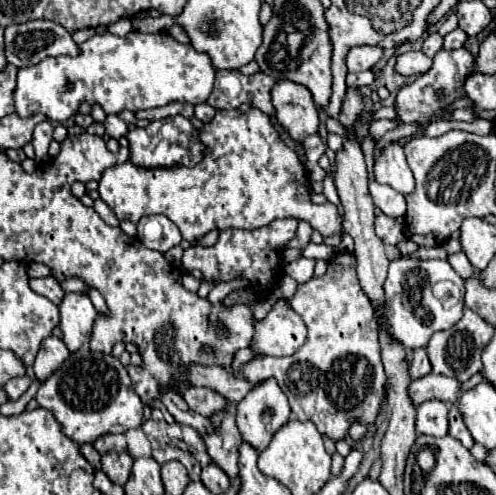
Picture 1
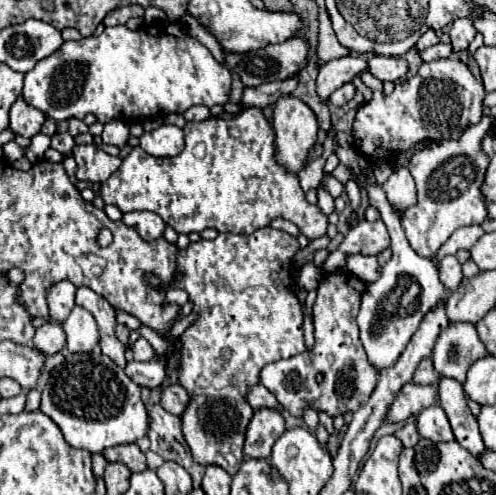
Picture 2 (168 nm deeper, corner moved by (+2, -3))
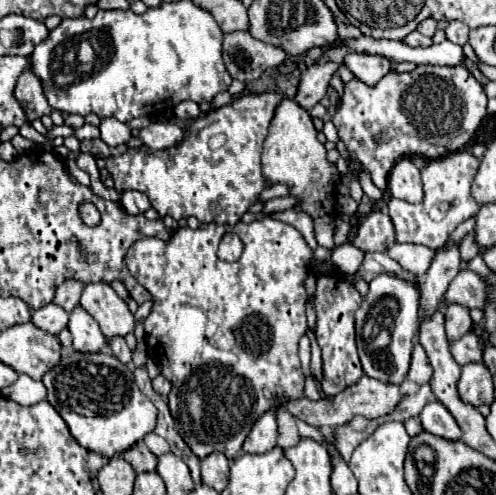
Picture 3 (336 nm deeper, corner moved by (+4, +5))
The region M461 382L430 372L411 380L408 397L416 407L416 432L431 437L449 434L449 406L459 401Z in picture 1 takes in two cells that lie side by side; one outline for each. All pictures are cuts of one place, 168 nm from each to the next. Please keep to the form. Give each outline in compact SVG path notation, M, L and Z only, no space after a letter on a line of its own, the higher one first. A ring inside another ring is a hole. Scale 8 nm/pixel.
M430 372L425 377L411 380L408 387L408 397L414 407L419 407L426 401L436 399L444 403L453 405L459 401L461 382L454 377L445 377L437 373Z
M431 399L416 409L416 432L431 437L449 434L449 404Z

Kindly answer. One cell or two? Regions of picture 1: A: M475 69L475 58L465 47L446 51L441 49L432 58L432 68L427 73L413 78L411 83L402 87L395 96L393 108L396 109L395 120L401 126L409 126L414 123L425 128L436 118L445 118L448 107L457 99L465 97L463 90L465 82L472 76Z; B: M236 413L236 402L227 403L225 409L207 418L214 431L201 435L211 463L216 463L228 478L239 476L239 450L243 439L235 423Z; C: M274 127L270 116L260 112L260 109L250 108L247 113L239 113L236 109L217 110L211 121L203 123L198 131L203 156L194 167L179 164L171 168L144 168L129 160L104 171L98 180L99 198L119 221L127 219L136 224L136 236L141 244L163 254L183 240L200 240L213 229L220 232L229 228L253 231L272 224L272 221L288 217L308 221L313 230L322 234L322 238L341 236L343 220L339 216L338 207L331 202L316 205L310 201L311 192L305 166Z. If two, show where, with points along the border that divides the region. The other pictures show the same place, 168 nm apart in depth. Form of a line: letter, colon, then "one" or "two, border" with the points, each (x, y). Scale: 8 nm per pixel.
A: one
B: one
C: two, border (136, 224), (142, 216), (147, 214), (164, 214), (177, 227), (183, 239)

